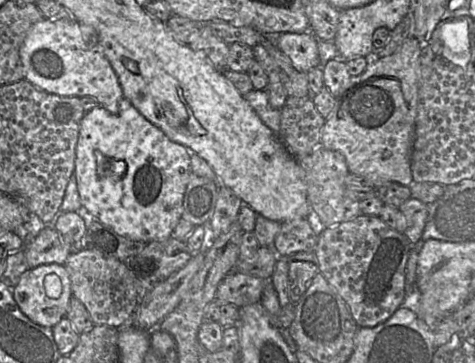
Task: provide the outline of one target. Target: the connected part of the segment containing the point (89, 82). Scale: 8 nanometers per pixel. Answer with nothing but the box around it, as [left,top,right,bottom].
[20,18,124,114]

